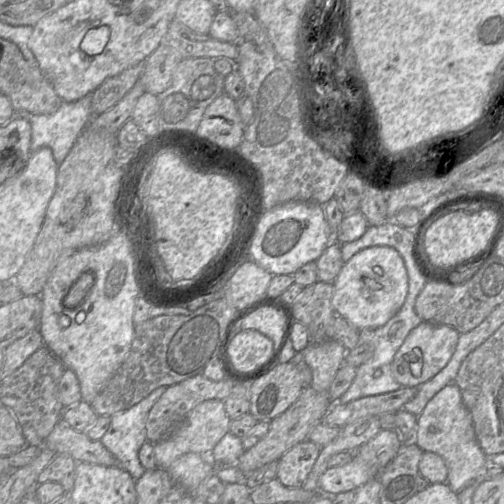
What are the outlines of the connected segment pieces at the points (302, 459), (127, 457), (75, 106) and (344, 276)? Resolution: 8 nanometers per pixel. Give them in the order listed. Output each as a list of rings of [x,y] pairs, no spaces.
[[[309,439],[294,445],[280,458],[276,478],[287,487],[302,487],[321,448]]]
[[[160,386],[131,408],[113,414],[109,429],[101,438],[103,445],[117,459],[118,467],[127,471],[135,480],[139,479],[146,470],[140,463],[138,453],[143,443],[147,441],[146,420],[148,413],[168,387]]]
[[[87,94],[75,102],[65,102],[51,115],[36,115],[26,111],[17,111],[17,116],[25,118],[32,127],[31,151],[42,147],[51,148],[55,161],[60,165],[70,152],[78,136],[92,119],[92,94]]]
[[[389,246],[365,248],[344,263],[333,282],[333,309],[359,331],[385,325],[403,306],[408,292],[406,266],[399,252]]]

